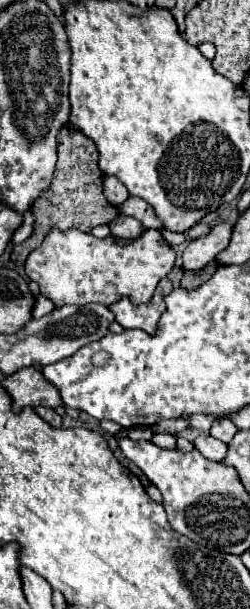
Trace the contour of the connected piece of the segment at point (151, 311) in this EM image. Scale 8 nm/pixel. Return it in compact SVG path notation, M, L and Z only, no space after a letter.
M163 278L159 282L159 286L155 288L155 294L151 298L151 302L141 304L141 306L133 306L127 298L121 298L119 302L111 304L109 308L115 314L115 320L123 326L123 328L141 328L147 334L155 334L157 330L157 320L161 318L161 314L165 312L165 302L163 298L171 292L171 282L169 278Z

